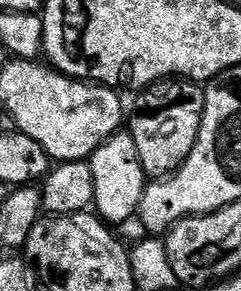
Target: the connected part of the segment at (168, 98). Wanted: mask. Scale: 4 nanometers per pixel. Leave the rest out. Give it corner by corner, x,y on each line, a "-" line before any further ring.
164,79
136,92
134,97
135,102
129,105
125,129
137,147
141,167
148,178
169,177
182,167
185,159
189,159
197,143
205,111
204,86
186,79

